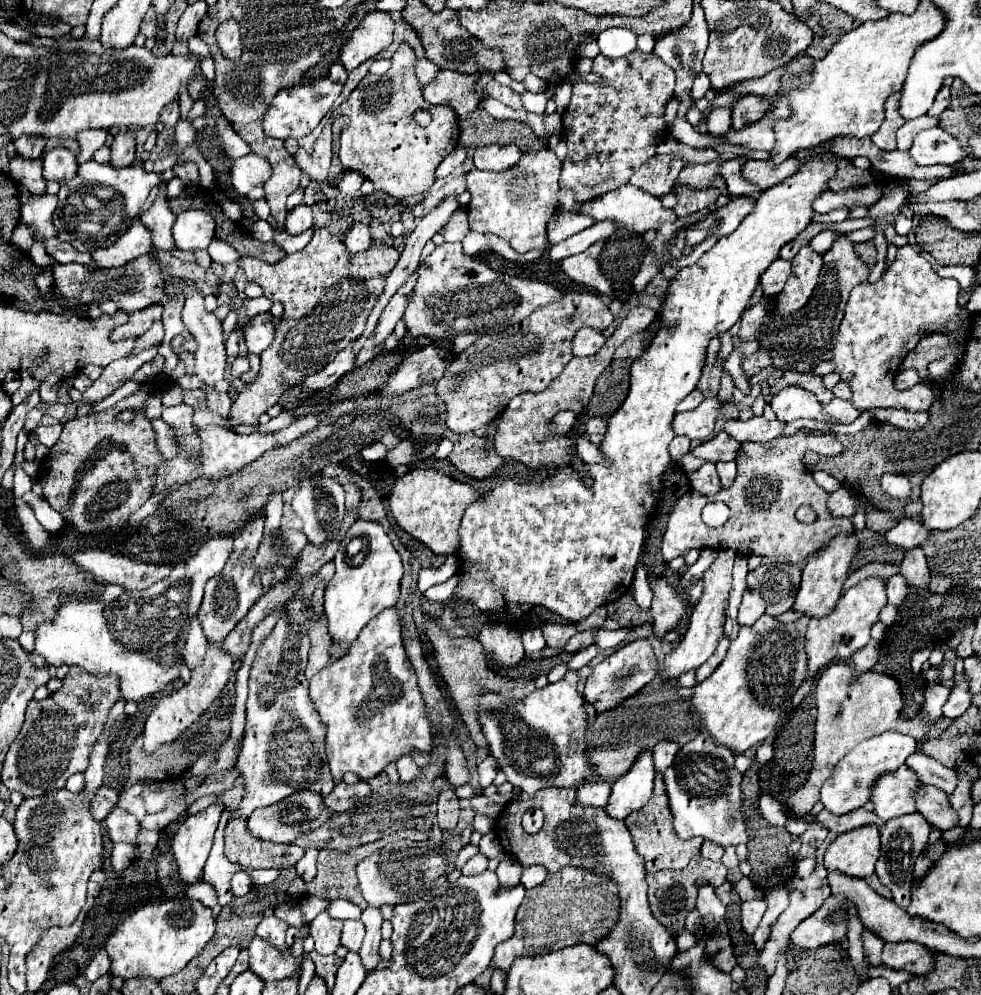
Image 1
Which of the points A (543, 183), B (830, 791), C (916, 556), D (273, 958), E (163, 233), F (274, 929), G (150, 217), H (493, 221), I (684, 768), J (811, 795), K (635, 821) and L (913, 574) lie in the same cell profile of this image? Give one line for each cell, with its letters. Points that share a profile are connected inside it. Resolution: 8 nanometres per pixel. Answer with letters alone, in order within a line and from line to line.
A H
B
C L
D
E G
F
I
J
K

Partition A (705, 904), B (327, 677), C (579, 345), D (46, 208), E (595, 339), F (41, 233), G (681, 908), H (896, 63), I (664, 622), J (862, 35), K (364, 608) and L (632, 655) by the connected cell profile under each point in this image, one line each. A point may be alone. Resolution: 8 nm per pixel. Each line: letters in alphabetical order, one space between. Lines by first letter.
A
B
C E
D F
G
H J
I
K
L

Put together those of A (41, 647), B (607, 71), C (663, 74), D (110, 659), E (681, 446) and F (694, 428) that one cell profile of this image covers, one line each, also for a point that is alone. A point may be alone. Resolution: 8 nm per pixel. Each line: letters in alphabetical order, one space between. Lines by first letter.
A D
B C
E
F

